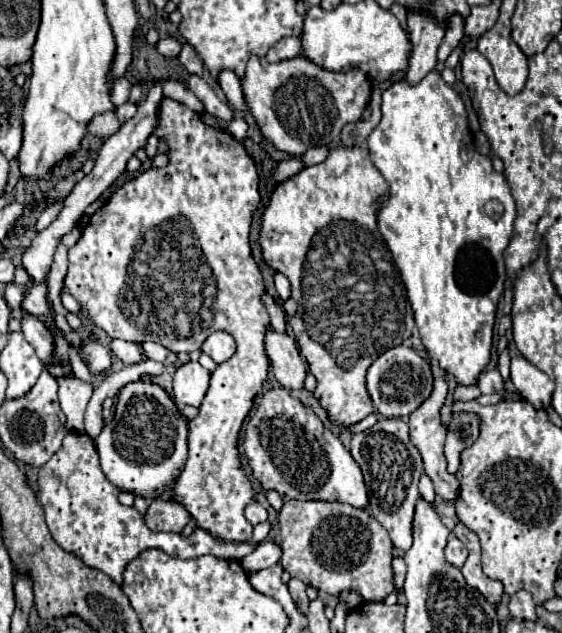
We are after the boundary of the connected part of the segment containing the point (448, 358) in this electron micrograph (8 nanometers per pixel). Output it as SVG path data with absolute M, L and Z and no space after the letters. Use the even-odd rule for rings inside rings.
M431 71L423 81L419 81L419 85L409 85L407 81L397 81L393 83L387 91L383 91L381 95L381 123L375 127L375 131L369 135L367 139L367 147L369 147L369 159L371 163L381 171L381 175L385 177L389 191L385 197L381 197L379 201L379 209L377 209L377 225L379 231L383 235L383 239L387 241L387 247L393 255L393 261L401 273L401 279L405 283L407 289L407 299L413 307L413 315L415 315L415 323L423 341L423 347L429 351L431 359L435 359L449 375L455 377L457 383L461 385L471 385L477 381L477 375L487 367L489 359L491 359L491 337L493 337L493 323L495 323L495 311L491 313L481 313L479 311L479 301L483 297L487 297L489 301L493 301L497 305L501 293L503 293L503 285L507 281L507 269L505 269L505 261L503 261L503 251L507 249L511 235L513 235L513 221L515 221L515 201L511 197L509 185L503 177L503 173L497 173L493 169L493 163L487 155L481 155L475 147L473 135L469 131L469 123L467 123L467 111L463 105L463 99L459 97L459 93L447 85L441 79L439 71Z

